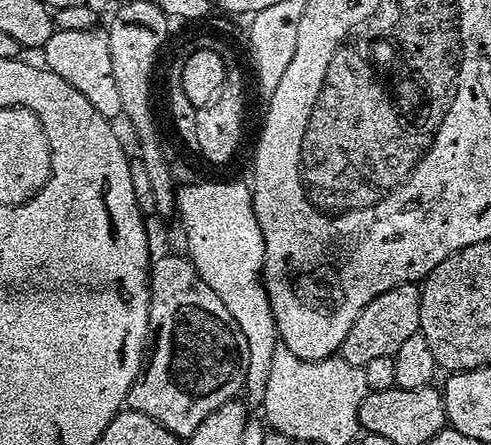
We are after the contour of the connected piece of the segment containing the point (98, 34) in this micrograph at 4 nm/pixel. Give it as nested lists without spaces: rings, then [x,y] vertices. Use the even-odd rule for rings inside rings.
[[[102,27],[85,30],[58,29],[49,38],[49,42],[43,44],[41,55],[47,71],[69,82],[69,86],[73,86],[73,90],[77,90],[77,94],[81,94],[81,98],[85,98],[85,102],[89,102],[89,106],[97,110],[97,114],[104,116],[108,122],[115,122],[115,119],[123,116],[121,90],[117,90],[117,82],[113,79],[109,38]]]

